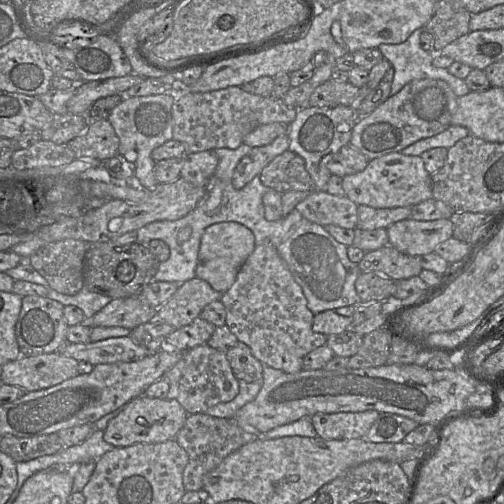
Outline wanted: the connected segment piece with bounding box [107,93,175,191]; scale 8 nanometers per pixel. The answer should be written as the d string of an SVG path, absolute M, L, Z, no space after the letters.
M163 93L149 96L124 97L111 110L108 121L113 126L119 138L118 153L135 164L135 177L147 190L152 191L158 184L154 175L154 165L151 153L172 137L172 104L174 93Z

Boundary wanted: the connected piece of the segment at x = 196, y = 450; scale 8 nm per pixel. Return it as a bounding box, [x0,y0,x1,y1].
[174,413,261,490]

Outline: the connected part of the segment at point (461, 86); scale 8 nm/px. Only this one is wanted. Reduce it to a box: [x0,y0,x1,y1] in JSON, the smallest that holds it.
[377,27,470,98]

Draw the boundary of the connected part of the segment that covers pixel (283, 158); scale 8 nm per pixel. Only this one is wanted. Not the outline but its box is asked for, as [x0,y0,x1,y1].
[259,150,314,194]

